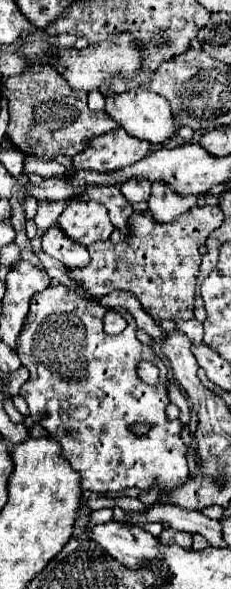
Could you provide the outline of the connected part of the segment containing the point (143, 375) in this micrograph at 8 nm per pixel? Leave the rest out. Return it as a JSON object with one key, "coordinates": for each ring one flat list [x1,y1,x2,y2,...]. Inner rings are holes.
{"coordinates":[[141,361,137,365,137,377,147,385,157,385,159,383,159,369,149,361]]}

